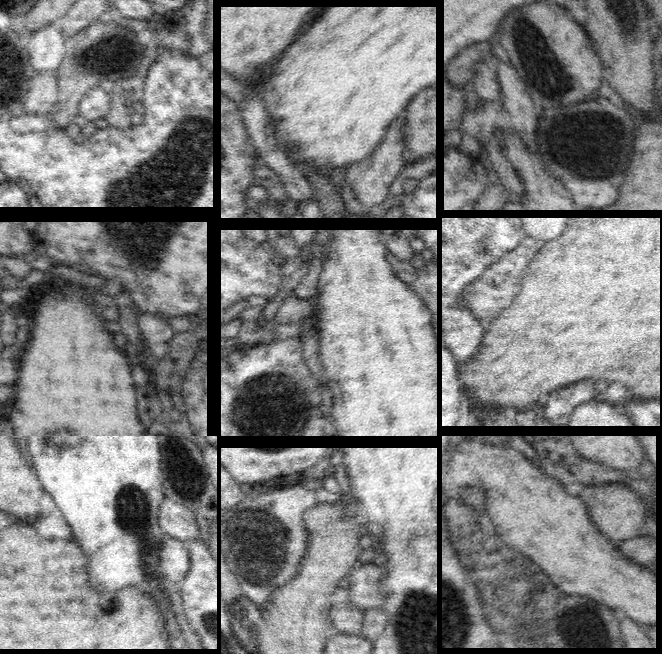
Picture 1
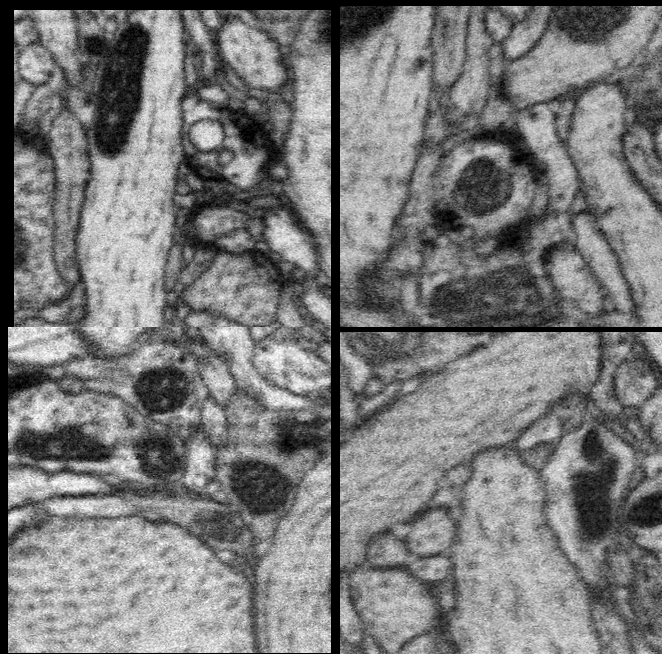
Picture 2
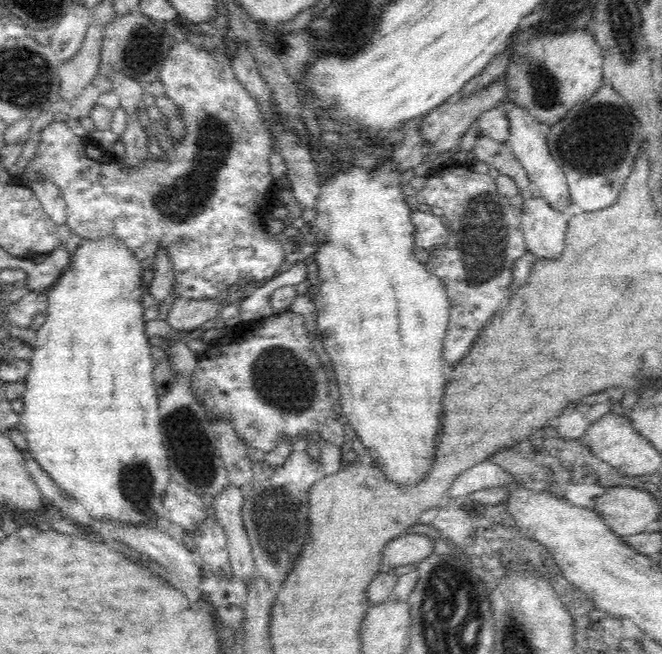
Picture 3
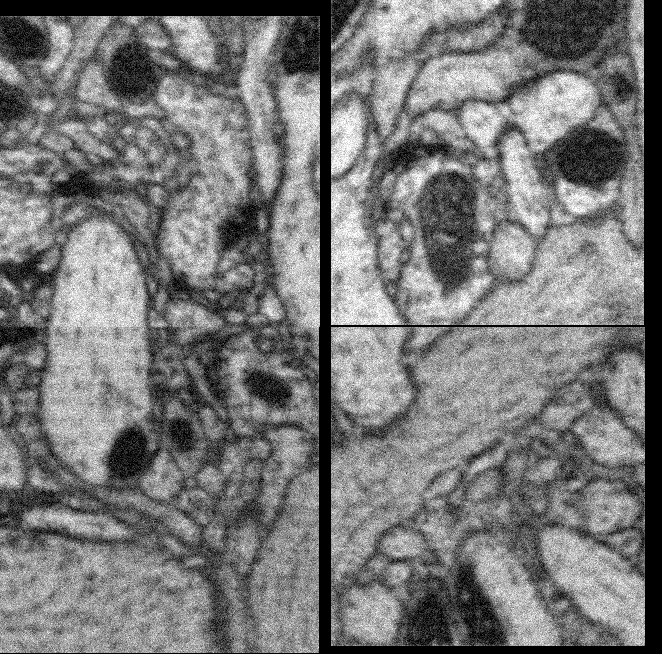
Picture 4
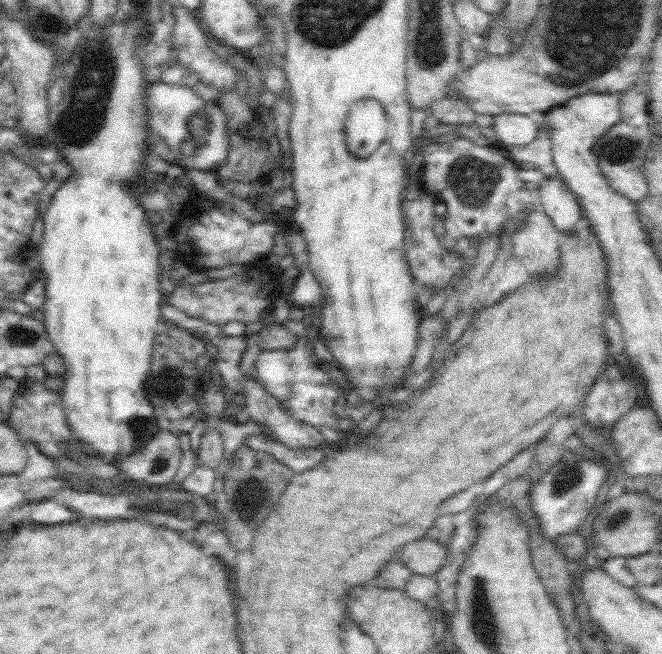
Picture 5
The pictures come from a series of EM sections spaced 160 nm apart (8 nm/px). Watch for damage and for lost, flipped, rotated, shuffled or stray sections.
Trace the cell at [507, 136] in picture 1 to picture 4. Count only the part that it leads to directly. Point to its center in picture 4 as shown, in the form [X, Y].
[512, 252]

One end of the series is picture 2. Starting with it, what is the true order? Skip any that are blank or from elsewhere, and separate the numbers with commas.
2, 5, 4, 3, 1

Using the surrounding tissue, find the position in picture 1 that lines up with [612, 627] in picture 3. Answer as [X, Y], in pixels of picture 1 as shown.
[617, 638]

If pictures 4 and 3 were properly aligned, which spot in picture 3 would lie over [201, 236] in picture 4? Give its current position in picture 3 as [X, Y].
[222, 212]

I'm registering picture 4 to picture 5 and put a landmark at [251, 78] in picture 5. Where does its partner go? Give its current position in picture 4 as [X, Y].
[230, 116]

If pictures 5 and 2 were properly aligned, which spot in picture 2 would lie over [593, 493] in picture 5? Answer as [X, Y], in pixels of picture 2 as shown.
[618, 482]

